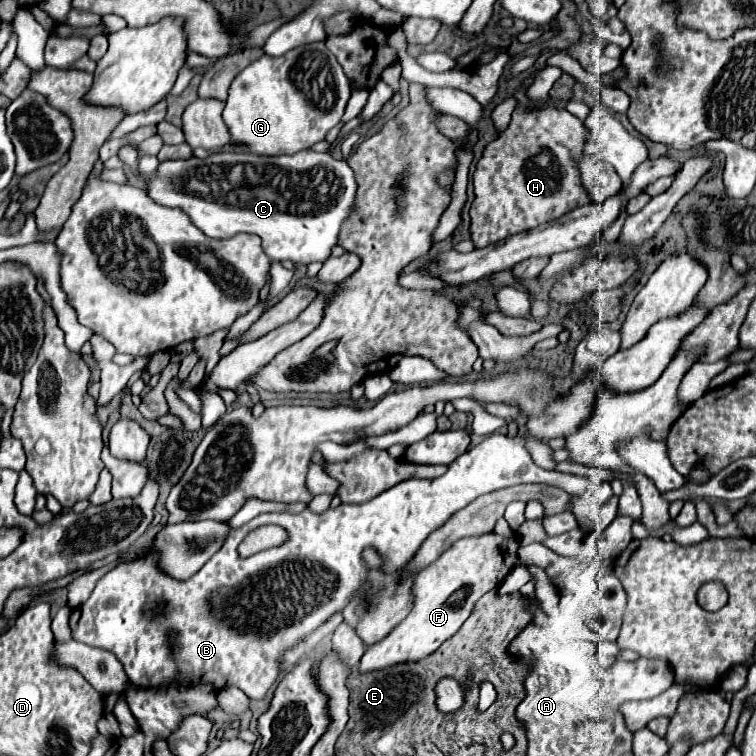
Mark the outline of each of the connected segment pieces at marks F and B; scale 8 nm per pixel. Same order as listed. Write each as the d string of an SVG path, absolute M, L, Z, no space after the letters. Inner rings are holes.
M487 532L481 536L469 536L457 540L441 558L425 566L415 578L413 596L415 604L407 618L395 626L395 630L367 648L359 670L381 670L387 666L395 666L399 662L417 662L429 654L433 654L445 640L457 634L461 624L469 618L475 602L489 590L497 588L503 578L517 566L517 536L499 536L495 532Z
M491 434L491 436L489 436L487 440L483 440L479 446L469 448L469 450L465 452L465 456L457 458L457 460L449 466L449 470L447 470L443 476L433 478L433 480L405 480L405 482L399 482L399 484L395 484L393 488L385 490L383 494L375 496L373 500L369 500L369 502L365 502L365 504L341 504L341 506L337 506L337 508L329 508L329 510L325 510L323 514L313 514L313 512L309 512L307 508L305 508L303 512L299 512L299 514L289 514L289 512L261 514L261 516L253 518L251 522L247 522L245 526L231 530L231 532L229 532L229 538L225 540L225 546L221 546L221 550L219 550L219 552L217 552L217 554L215 554L215 556L213 556L213 558L211 558L211 560L209 560L209 562L207 562L207 564L205 564L205 566L203 566L193 578L189 578L187 582L177 582L177 580L165 576L165 574L153 564L153 556L149 556L149 558L137 558L137 560L133 560L133 562L119 564L117 568L109 570L109 572L97 582L97 586L95 586L95 590L91 592L89 600L79 608L79 610L81 610L81 618L69 622L71 638L77 640L77 642L81 642L81 644L87 644L87 646L93 646L93 648L101 648L101 650L109 650L109 652L113 652L113 654L117 656L117 660L123 664L123 670L125 670L129 682L135 684L135 686L139 686L139 688L157 688L157 686L165 686L165 684L185 684L185 686L189 686L189 684L201 684L201 682L205 682L205 684L213 684L217 690L227 688L227 686L237 686L237 688L241 688L251 700L261 700L261 698L265 698L267 690L269 690L269 688L275 684L275 680L279 678L279 666L277 666L279 656L281 656L289 646L297 644L297 642L303 640L307 634L311 634L315 628L319 628L319 626L321 626L331 614L341 612L341 606L345 606L345 602L349 602L349 594L353 594L353 590L357 590L357 586L361 586L361 582L365 582L365 574L367 574L367 572L365 572L363 562L359 560L359 554L361 554L363 548L367 548L367 546L377 548L379 554L383 556L383 560L385 560L385 566L383 566L385 572L393 572L393 570L397 570L399 566L403 566L407 560L411 560L411 558L415 556L415 552L419 550L421 542L423 542L433 530L441 528L441 526L443 526L443 524L445 524L445 522L447 522L457 510L465 508L467 504L471 504L471 502L473 502L475 498L479 498L481 494L489 494L489 492L495 492L495 490L501 490L501 488L513 486L513 484L533 484L533 482L543 482L543 484L551 484L551 486L563 486L563 490L569 492L569 494L573 494L573 496L583 494L585 488L587 488L587 484L589 484L589 480L583 478L583 476L573 476L573 474L563 474L563 472L555 472L555 470L543 470L543 468L539 468L539 466L531 460L531 456L529 456L529 452L527 452L527 448L525 448L525 440L523 440L521 436L509 438L507 434ZM263 524L277 524L277 526L283 526L283 528L289 532L289 542L285 542L283 546L277 546L277 548L271 548L271 550L259 552L259 554L255 554L255 556L251 556L251 558L245 558L245 560L239 558L239 554L237 554L237 546L239 546L239 542L241 542L251 530L255 530L255 528L259 528L259 526L263 526ZM169 628L175 628L175 630L181 634L181 654L177 654L177 658L173 658L173 650L163 648L163 634L165 634L165 630L169 630Z

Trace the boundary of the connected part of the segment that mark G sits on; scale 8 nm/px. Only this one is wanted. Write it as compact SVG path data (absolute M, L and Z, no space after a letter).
M325 42L289 50L281 58L261 56L229 88L223 110L223 120L231 134L229 142L257 156L281 156L307 150L325 140L327 132L341 122L349 94L349 80Z

